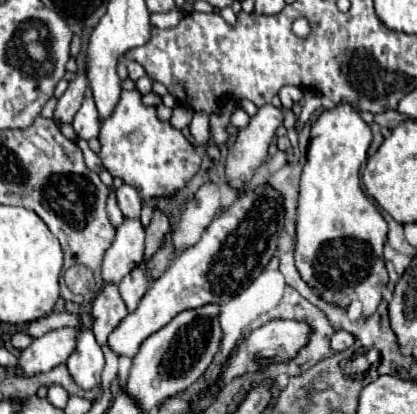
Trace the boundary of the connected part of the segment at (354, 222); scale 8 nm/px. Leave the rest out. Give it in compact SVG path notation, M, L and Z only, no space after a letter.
M340 101L332 109L324 109L310 129L308 161L300 179L300 199L298 199L298 219L296 219L296 269L302 279L322 293L322 299L348 307L352 301L362 301L362 315L368 317L376 311L382 299L382 287L388 283L388 273L384 267L382 247L386 243L388 225L374 203L360 189L360 167L368 157L368 147L372 141L370 125L360 117L358 109L350 103Z

